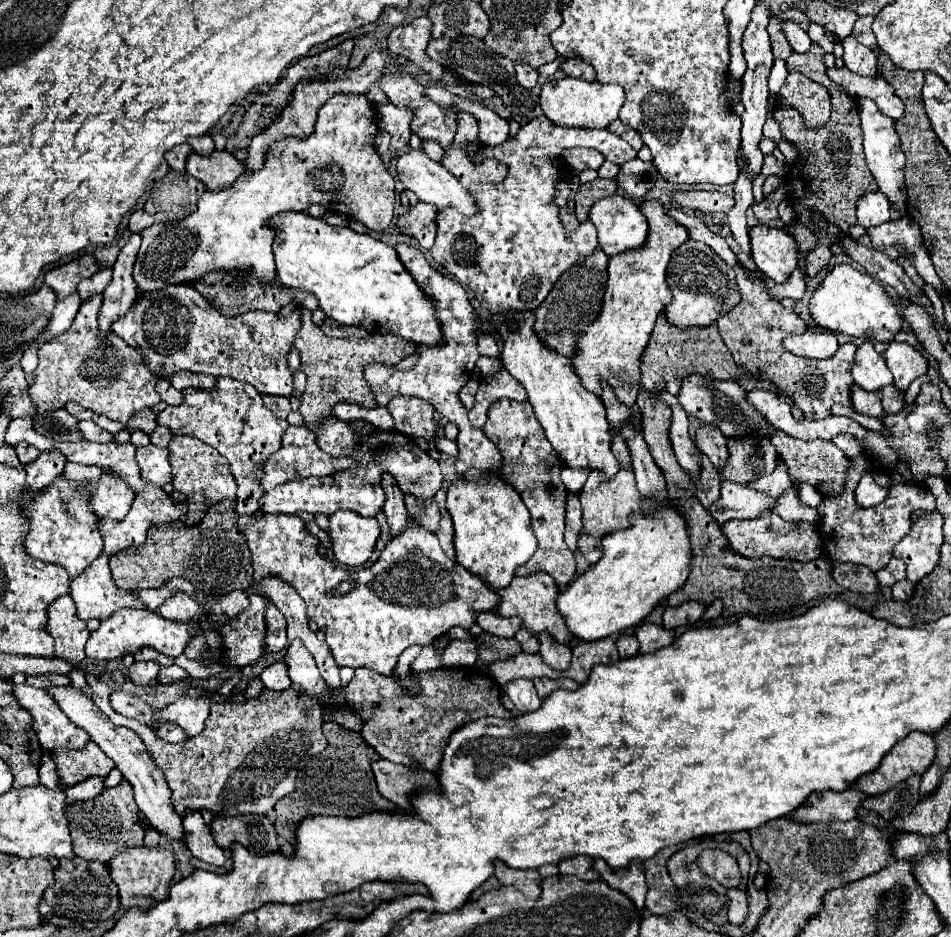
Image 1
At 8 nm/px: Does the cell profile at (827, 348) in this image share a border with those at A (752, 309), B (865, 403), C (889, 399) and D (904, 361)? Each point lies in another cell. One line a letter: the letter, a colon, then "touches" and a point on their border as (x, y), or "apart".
A: touches (801, 355)
B: apart
C: apart
D: apart

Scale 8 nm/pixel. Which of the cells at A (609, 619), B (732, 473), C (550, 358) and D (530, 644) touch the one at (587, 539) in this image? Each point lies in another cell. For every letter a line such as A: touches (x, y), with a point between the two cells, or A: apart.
A: touches (616, 530)
B: apart
C: touches (614, 457)
D: apart

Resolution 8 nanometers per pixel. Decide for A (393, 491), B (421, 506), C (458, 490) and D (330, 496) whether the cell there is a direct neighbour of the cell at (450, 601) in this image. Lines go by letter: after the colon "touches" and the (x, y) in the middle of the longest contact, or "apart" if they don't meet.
A: touches (403, 529)
B: touches (421, 525)
C: touches (475, 575)
D: touches (280, 513)

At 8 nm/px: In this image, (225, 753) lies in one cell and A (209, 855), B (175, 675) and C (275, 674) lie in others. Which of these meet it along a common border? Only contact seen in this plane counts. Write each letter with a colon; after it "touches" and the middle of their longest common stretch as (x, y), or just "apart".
A: touches (190, 808)
B: apart
C: touches (277, 690)

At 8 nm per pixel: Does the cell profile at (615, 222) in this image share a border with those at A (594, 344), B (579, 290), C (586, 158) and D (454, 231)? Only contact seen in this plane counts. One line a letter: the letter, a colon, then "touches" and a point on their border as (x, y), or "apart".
A: touches (646, 234)
B: touches (604, 252)
C: apart
D: touches (597, 231)

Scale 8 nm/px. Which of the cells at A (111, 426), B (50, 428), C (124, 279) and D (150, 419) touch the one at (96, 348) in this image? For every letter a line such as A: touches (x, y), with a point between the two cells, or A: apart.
A: touches (111, 419)
B: touches (51, 410)
C: touches (97, 317)
D: touches (136, 414)

